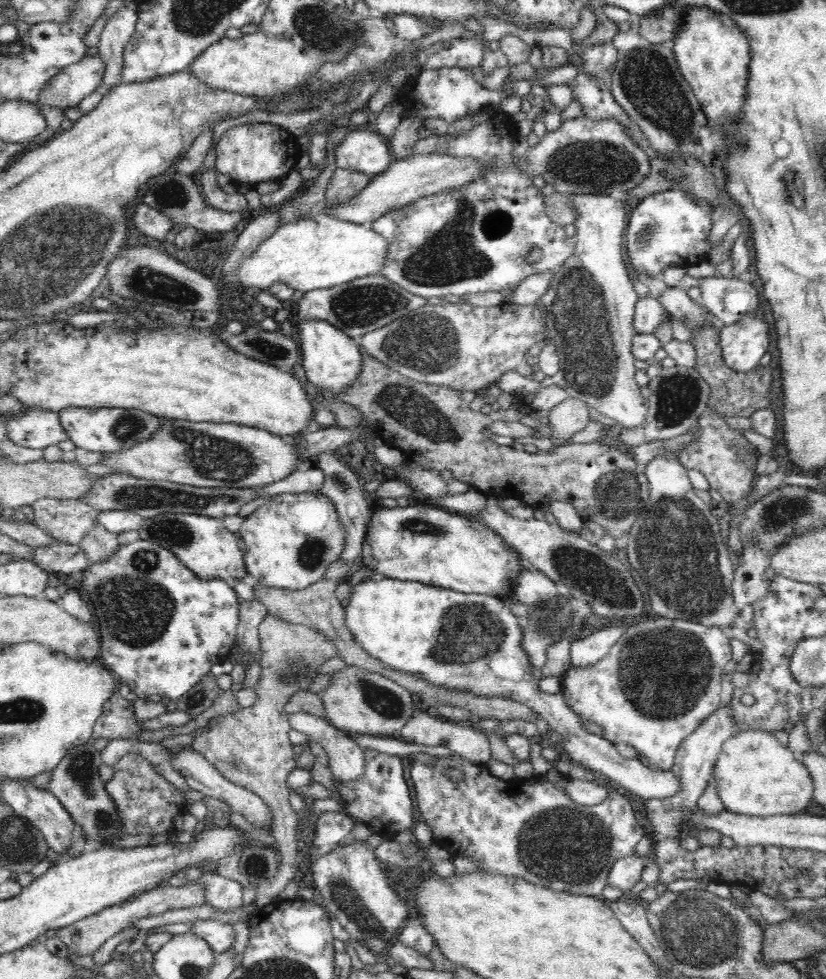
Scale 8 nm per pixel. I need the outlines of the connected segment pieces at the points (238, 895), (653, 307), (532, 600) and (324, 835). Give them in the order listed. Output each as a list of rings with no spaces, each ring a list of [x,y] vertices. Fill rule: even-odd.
[[[204,873],[196,881],[206,889],[206,901],[212,909],[224,913],[240,911],[244,905],[244,886],[217,873]]]
[[[648,294],[640,297],[635,304],[635,315],[633,320],[634,332],[638,334],[655,333],[656,328],[662,322],[670,320],[665,308],[659,299]]]
[[[520,558],[520,563],[522,563],[522,570],[520,574],[514,578],[514,586],[512,586],[512,598],[521,603],[529,604],[531,607],[543,598],[544,603],[549,603],[553,599],[557,598],[557,595],[561,593],[561,589],[557,583],[550,580],[545,574],[542,574],[533,566],[528,568],[523,566],[523,561]]]
[[[327,811],[319,814],[312,841],[313,853],[323,852],[336,846],[340,840],[349,839],[353,823],[350,816],[339,811]]]

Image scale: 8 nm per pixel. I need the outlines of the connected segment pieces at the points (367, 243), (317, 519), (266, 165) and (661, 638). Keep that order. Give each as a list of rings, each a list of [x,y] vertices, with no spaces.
[[[326,213],[308,214],[278,227],[237,268],[240,288],[260,292],[274,282],[283,282],[303,293],[332,288],[351,280],[379,274],[387,253],[387,242],[367,224],[338,220]]]
[[[321,491],[279,494],[271,497],[253,513],[244,518],[239,530],[246,544],[245,563],[250,574],[250,581],[260,581],[272,588],[300,590],[318,582],[324,576],[326,568],[340,554],[346,545],[347,533],[340,521],[334,503]]]
[[[251,122],[229,128],[217,142],[216,154],[215,168],[218,172],[228,174],[235,184],[249,188],[259,182],[283,180],[301,158],[296,138],[270,122]]]
[[[656,618],[656,620],[642,620],[642,622],[638,622],[638,624],[636,624],[636,622],[633,622],[633,623],[631,623],[631,624],[628,624],[628,626],[627,626],[627,628],[626,628],[626,630],[624,630],[624,632],[623,632],[623,635],[622,635],[622,636],[621,636],[621,637],[620,637],[620,638],[619,638],[619,639],[618,639],[618,640],[617,640],[617,641],[616,641],[616,644],[614,644],[614,646],[612,646],[612,648],[611,648],[611,650],[610,650],[610,652],[609,652],[609,653],[608,653],[608,654],[607,654],[607,655],[606,655],[606,656],[605,656],[605,657],[604,657],[604,658],[602,658],[602,660],[599,660],[599,661],[598,661],[598,662],[596,662],[596,664],[593,664],[593,665],[592,665],[592,666],[589,666],[589,667],[586,667],[586,668],[578,668],[578,667],[576,667],[576,666],[570,666],[570,668],[569,668],[569,669],[568,669],[568,670],[567,670],[567,672],[566,672],[566,674],[565,674],[565,675],[564,675],[564,676],[561,676],[561,677],[562,677],[562,678],[563,678],[563,680],[562,680],[562,684],[561,684],[561,690],[560,690],[560,692],[561,692],[561,693],[562,693],[562,695],[564,695],[564,703],[566,703],[566,706],[568,706],[568,707],[570,707],[570,708],[571,708],[571,709],[572,709],[572,710],[573,710],[573,711],[574,711],[574,713],[576,713],[576,715],[578,715],[578,718],[580,718],[580,723],[582,723],[582,727],[583,727],[583,722],[584,722],[584,721],[590,721],[590,723],[596,723],[596,724],[598,724],[598,725],[600,725],[600,727],[602,727],[602,729],[604,729],[604,734],[600,734],[600,736],[602,736],[602,737],[604,737],[604,739],[606,739],[606,740],[608,740],[608,741],[610,741],[610,743],[614,743],[614,745],[616,745],[616,744],[618,744],[618,743],[619,743],[619,742],[622,742],[622,743],[626,743],[626,744],[630,744],[630,745],[632,745],[632,746],[633,746],[633,747],[634,747],[634,748],[635,748],[635,749],[636,749],[636,750],[637,750],[637,754],[638,754],[638,755],[640,755],[640,756],[642,756],[642,758],[643,758],[643,760],[644,760],[644,761],[645,761],[645,763],[646,763],[646,765],[647,765],[647,766],[648,766],[648,767],[650,767],[650,768],[651,768],[651,769],[654,769],[654,770],[656,770],[656,769],[658,769],[658,770],[661,770],[661,771],[670,771],[670,770],[672,770],[672,767],[673,767],[673,764],[674,764],[674,763],[675,763],[675,756],[676,756],[676,753],[677,753],[677,752],[678,752],[678,747],[679,747],[679,746],[680,746],[680,743],[681,743],[681,742],[682,742],[682,741],[683,741],[683,740],[684,740],[684,739],[685,739],[685,738],[686,738],[686,737],[687,737],[687,736],[688,736],[688,735],[689,735],[689,734],[690,734],[690,733],[691,733],[691,732],[694,732],[694,731],[695,731],[695,730],[696,730],[696,729],[697,729],[697,728],[698,728],[698,726],[700,726],[700,725],[701,725],[701,724],[702,724],[702,723],[703,723],[703,722],[704,722],[704,721],[705,721],[705,720],[706,720],[706,719],[707,719],[707,718],[708,718],[708,717],[709,717],[709,716],[710,716],[710,715],[711,715],[711,714],[712,714],[712,713],[713,713],[713,712],[714,712],[714,711],[715,711],[715,710],[718,710],[718,708],[719,708],[719,707],[720,707],[720,696],[722,696],[722,686],[721,686],[721,681],[722,681],[722,671],[723,671],[723,670],[724,670],[724,666],[726,666],[726,664],[728,664],[728,662],[730,662],[730,659],[731,659],[731,656],[732,656],[732,647],[731,647],[731,644],[730,644],[730,641],[728,641],[728,638],[727,638],[727,637],[726,637],[726,636],[725,636],[725,635],[724,635],[724,632],[722,632],[722,629],[721,629],[721,628],[718,628],[718,627],[715,627],[715,626],[711,626],[711,627],[707,627],[707,626],[706,626],[706,625],[703,625],[703,624],[700,624],[700,623],[698,623],[698,622],[696,622],[696,621],[689,621],[689,620],[678,620],[678,619],[676,619],[676,620],[674,620],[674,619],[671,619],[671,618]]]

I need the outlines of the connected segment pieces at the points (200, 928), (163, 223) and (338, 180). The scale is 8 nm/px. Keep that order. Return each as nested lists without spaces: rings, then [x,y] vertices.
[[[196,920],[193,924],[191,932],[200,936],[206,943],[212,948],[214,957],[222,952],[228,952],[232,948],[232,944],[236,942],[236,931],[231,924],[226,924],[224,922],[219,922],[218,920]]]
[[[144,203],[134,206],[130,222],[136,226],[140,234],[156,239],[164,239],[166,234],[174,227],[174,223],[168,215]]]
[[[336,168],[329,179],[325,192],[327,206],[342,205],[368,186],[372,177],[363,172],[353,171],[345,168]]]

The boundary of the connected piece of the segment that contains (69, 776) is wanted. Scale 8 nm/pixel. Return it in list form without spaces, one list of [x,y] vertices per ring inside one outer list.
[[[92,741],[88,742],[86,744],[78,745],[77,747],[74,747],[74,748],[72,748],[72,750],[70,750],[70,752],[60,761],[60,764],[58,764],[58,766],[56,768],[54,768],[54,770],[51,770],[50,783],[49,783],[49,786],[46,789],[50,793],[52,793],[62,803],[62,805],[64,805],[64,809],[66,809],[66,811],[68,811],[68,813],[70,813],[70,815],[72,815],[72,819],[74,819],[74,823],[78,824],[78,826],[81,826],[83,832],[85,833],[86,840],[88,840],[88,839],[90,839],[90,840],[96,840],[96,842],[100,842],[101,843],[101,846],[112,846],[112,847],[118,848],[117,846],[114,846],[114,842],[117,841],[122,834],[124,834],[124,832],[121,832],[121,828],[123,827],[123,824],[122,824],[121,818],[119,818],[119,812],[118,812],[117,806],[114,804],[114,801],[111,800],[110,795],[108,794],[108,791],[105,789],[105,784],[102,782],[102,779],[100,779],[100,772],[98,771],[98,768],[100,768],[100,765],[102,763],[103,763],[103,760],[101,759],[101,752],[98,751],[94,747],[94,744],[93,744]]]

